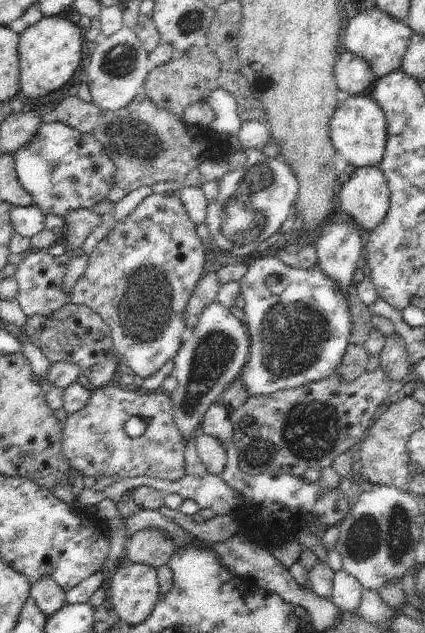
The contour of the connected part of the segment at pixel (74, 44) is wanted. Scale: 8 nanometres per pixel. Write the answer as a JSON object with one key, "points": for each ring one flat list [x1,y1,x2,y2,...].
{"points":[[44,16,19,37,18,53,21,92,31,99,47,97,73,77,83,55,83,30,63,17]]}

